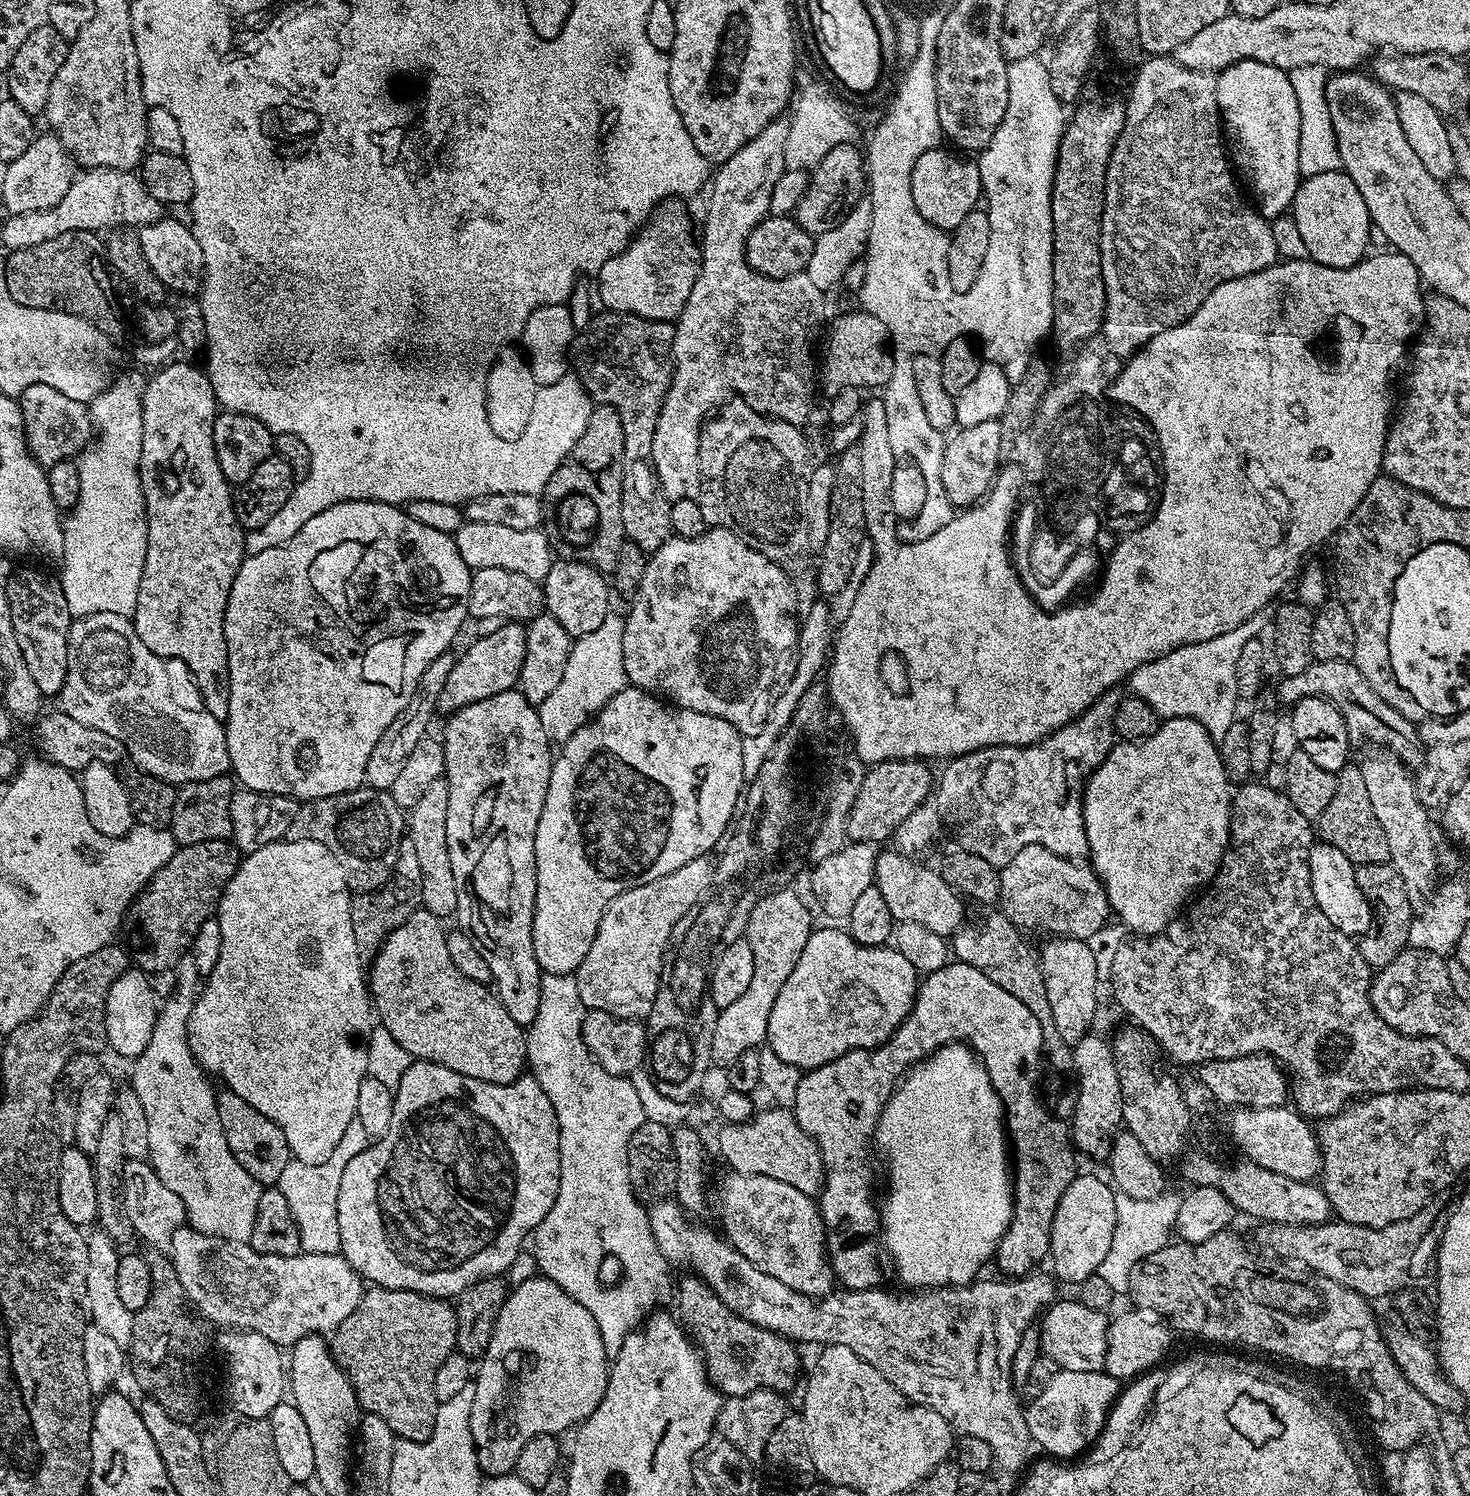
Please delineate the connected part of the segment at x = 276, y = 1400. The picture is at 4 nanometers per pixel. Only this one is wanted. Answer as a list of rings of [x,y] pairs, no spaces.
[[[225,1329],[218,1334],[214,1344],[222,1356],[224,1392],[232,1410],[240,1416],[267,1419],[286,1394],[286,1368],[282,1366],[280,1346],[252,1331]]]

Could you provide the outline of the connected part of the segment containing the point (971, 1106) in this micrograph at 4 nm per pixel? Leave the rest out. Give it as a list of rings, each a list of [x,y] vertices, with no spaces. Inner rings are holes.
[[[963,1042],[944,1044],[937,1052],[921,1060],[895,1085],[894,1091],[880,1112],[880,1120],[876,1123],[875,1147],[884,1155],[888,1163],[888,1193],[884,1196],[884,1204],[879,1205],[880,1231],[882,1244],[892,1255],[892,1264],[896,1267],[896,1276],[912,1290],[927,1290],[930,1288],[947,1288],[971,1284],[981,1275],[980,1267],[991,1261],[996,1254],[1000,1239],[1006,1234],[1012,1222],[1012,1201],[1014,1199],[1014,1180],[1010,1175],[1010,1140],[1006,1135],[1006,1117],[1004,1105],[1000,1103],[1000,1095],[990,1082],[984,1062]]]

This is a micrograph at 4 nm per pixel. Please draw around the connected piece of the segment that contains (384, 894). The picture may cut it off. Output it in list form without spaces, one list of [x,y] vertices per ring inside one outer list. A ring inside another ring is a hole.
[[[411,840],[400,842],[400,853],[392,876],[373,892],[357,892],[350,906],[350,926],[354,926],[354,942],[358,942],[361,957],[371,958],[382,947],[385,938],[392,933],[410,914],[422,907],[422,869],[418,867],[418,853]]]

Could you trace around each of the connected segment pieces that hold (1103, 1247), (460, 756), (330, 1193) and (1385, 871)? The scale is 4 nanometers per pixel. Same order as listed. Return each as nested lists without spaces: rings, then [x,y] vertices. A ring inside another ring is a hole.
[[[1078,1174],[1070,1182],[1070,1186],[1066,1186],[1062,1202],[1058,1202],[1048,1247],[1053,1268],[1051,1271],[1057,1281],[1065,1280],[1072,1286],[1080,1285],[1086,1278],[1099,1273],[1102,1258],[1106,1258],[1106,1250],[1110,1250],[1116,1225],[1114,1210],[1116,1192],[1113,1185],[1107,1179],[1104,1180],[1099,1180],[1096,1176]]]
[[[519,690],[499,692],[490,698],[482,698],[482,702],[470,702],[470,706],[462,706],[447,717],[448,725],[444,728],[442,743],[444,746],[444,774],[450,786],[450,799],[446,809],[446,850],[450,850],[450,870],[454,870],[454,882],[458,882],[458,906],[454,917],[459,931],[474,942],[478,954],[486,958],[492,971],[495,987],[508,988],[506,1003],[510,1018],[522,1026],[530,1026],[534,1022],[534,1014],[538,1014],[538,998],[540,997],[541,971],[534,958],[534,942],[532,927],[534,926],[534,910],[536,909],[536,859],[534,858],[534,834],[538,830],[538,818],[542,818],[542,806],[546,802],[546,790],[550,786],[550,770],[554,759],[554,744],[548,739],[546,730],[542,730],[540,713]]]
[[[352,1120],[350,1126],[346,1126],[346,1134],[342,1134],[342,1142],[334,1146],[334,1154],[326,1158],[326,1162],[321,1164],[303,1164],[302,1161],[293,1158],[282,1170],[282,1178],[278,1187],[282,1194],[286,1196],[287,1205],[290,1206],[290,1214],[293,1222],[296,1223],[297,1232],[300,1235],[301,1249],[310,1254],[337,1254],[340,1251],[340,1235],[338,1234],[338,1186],[342,1186],[342,1170],[346,1170],[346,1162],[354,1158],[354,1154],[362,1154],[362,1150],[367,1148],[370,1137],[366,1130],[362,1130],[362,1122]]]
[[[1391,862],[1387,864],[1358,864],[1356,865],[1356,881],[1358,890],[1366,898],[1372,911],[1373,925],[1371,929],[1359,937],[1358,947],[1362,958],[1374,970],[1385,968],[1408,945],[1408,935],[1414,917],[1414,909],[1410,902],[1410,894],[1406,894],[1406,882],[1402,882],[1402,874]]]

